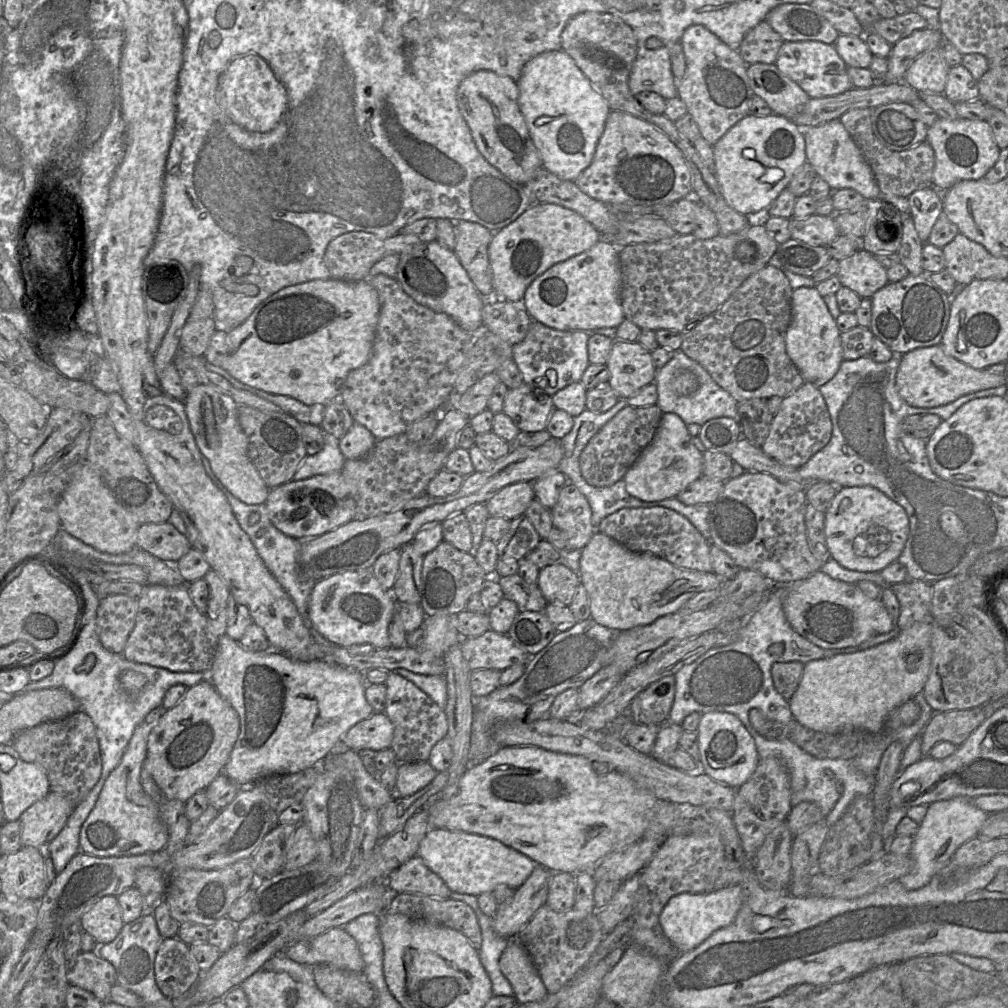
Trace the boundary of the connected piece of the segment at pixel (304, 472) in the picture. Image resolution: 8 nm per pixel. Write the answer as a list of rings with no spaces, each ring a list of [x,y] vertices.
[[[324,432],[324,446],[315,455],[307,455],[297,469],[292,480],[299,481],[317,475],[341,472],[345,457],[339,449],[339,440],[333,435]]]

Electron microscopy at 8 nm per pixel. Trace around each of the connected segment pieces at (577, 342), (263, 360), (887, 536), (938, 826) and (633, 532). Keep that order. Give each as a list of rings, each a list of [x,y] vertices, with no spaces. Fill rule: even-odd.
[[[532,320],[526,337],[513,346],[513,359],[524,383],[531,386],[536,395],[553,396],[566,386],[581,381],[590,365],[589,337],[590,333],[585,331],[561,331]]]
[[[328,278],[287,286],[259,304],[243,323],[231,330],[227,330],[228,355],[221,367],[240,382],[267,393],[289,396],[308,406],[313,404],[326,405],[340,398],[348,374],[368,361],[376,335],[379,314],[379,297],[368,280],[352,282]]]
[[[871,486],[838,487],[824,522],[831,557],[841,566],[860,572],[880,572],[898,561],[909,536],[905,509]]]
[[[954,797],[935,801],[928,805],[925,817],[913,836],[909,855],[913,865],[910,871],[898,880],[907,890],[917,890],[925,886],[946,864],[956,850],[968,840],[978,836],[988,813],[971,803],[970,798]]]
[[[656,506],[622,508],[606,516],[598,530],[633,552],[651,553],[682,569],[712,572],[710,542],[684,516],[674,510]]]

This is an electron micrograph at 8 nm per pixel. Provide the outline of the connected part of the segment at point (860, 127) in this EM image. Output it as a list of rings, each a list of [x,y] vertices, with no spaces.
[[[851,109],[842,114],[839,119],[871,167],[881,194],[894,194],[908,198],[916,190],[932,187],[935,154],[928,141],[925,140],[904,151],[893,151],[886,148],[873,133],[871,124],[873,109]]]

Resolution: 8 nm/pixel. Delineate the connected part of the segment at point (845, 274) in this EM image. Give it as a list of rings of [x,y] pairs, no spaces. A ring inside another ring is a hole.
[[[863,249],[840,260],[836,276],[842,286],[850,288],[861,298],[872,298],[889,283],[887,269],[873,254]]]

